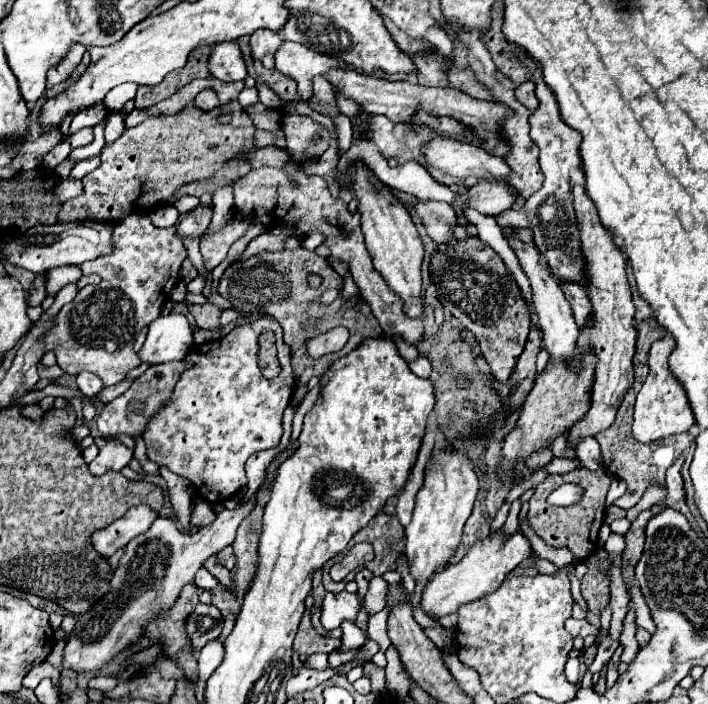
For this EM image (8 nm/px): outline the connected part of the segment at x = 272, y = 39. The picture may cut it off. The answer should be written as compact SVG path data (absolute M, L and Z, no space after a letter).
M259 30L255 34L251 34L251 50L253 50L253 58L261 60L265 68L273 68L273 54L279 48L279 44L284 41L279 32L267 32L267 30Z

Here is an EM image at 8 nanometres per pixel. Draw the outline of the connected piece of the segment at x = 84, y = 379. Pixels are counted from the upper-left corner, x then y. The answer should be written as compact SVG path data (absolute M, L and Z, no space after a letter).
M79 372L75 376L75 382L77 382L77 388L81 390L81 394L87 398L95 398L99 394L99 390L103 388L103 382L99 380L99 376L95 376L91 372Z

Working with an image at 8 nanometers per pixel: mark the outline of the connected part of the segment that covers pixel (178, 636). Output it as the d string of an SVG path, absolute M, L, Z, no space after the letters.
M191 582L183 586L183 592L175 606L161 618L153 620L147 626L147 632L153 640L159 640L163 644L165 654L177 662L179 670L183 672L183 678L197 686L199 674L197 674L197 656L191 646L191 638L187 636L187 618L199 604L199 588Z

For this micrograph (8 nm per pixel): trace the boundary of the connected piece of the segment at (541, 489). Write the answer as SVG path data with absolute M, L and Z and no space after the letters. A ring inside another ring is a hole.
M577 468L567 474L549 474L533 492L529 500L529 528L533 528L539 538L545 540L547 546L567 546L577 562L585 562L589 556L593 556L597 548L597 532L605 518L605 496L611 486L611 476L603 470L589 471L587 468ZM559 482L575 482L585 488L585 498L569 508L549 506L547 496L559 488Z

